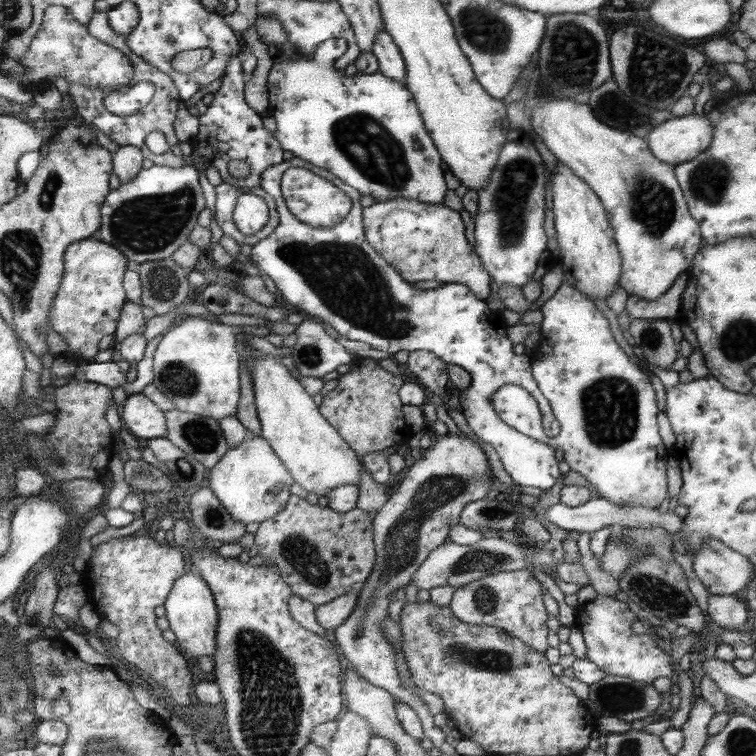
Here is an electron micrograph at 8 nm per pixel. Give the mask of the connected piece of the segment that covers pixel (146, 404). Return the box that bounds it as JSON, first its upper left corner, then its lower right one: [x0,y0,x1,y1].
[123,394,169,440]

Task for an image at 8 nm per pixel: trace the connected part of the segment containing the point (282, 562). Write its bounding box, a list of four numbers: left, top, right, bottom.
[255,496,379,608]

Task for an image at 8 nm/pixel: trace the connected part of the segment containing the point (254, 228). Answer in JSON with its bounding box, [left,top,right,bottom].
[233,192,271,234]

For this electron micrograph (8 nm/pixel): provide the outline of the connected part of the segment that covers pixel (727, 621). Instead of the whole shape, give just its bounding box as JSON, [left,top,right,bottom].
[707,596,747,630]

